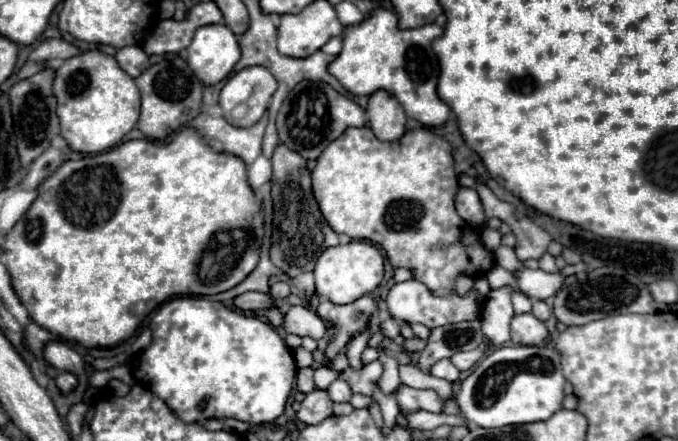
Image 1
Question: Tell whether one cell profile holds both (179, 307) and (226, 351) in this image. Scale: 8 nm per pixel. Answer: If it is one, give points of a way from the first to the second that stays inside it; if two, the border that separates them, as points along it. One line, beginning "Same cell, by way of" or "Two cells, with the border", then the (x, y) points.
Same cell, by way of (205, 325)

